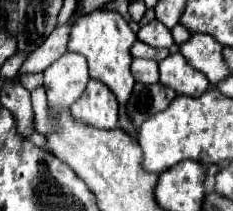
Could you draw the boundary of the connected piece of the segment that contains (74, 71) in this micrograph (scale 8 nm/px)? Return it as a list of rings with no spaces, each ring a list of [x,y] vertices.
[[[67,51],[51,67],[45,69],[47,103],[55,113],[67,113],[71,105],[83,95],[89,83],[85,57]]]

